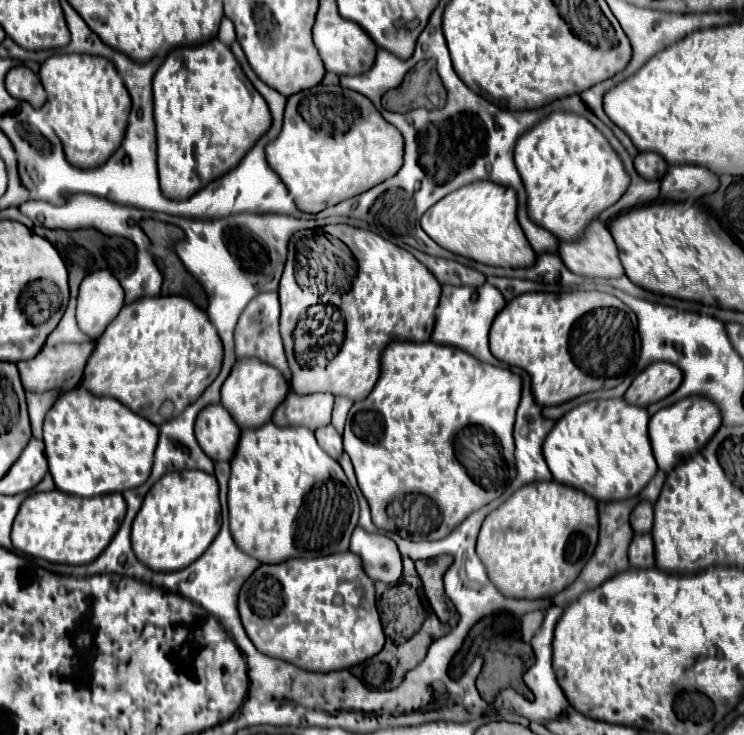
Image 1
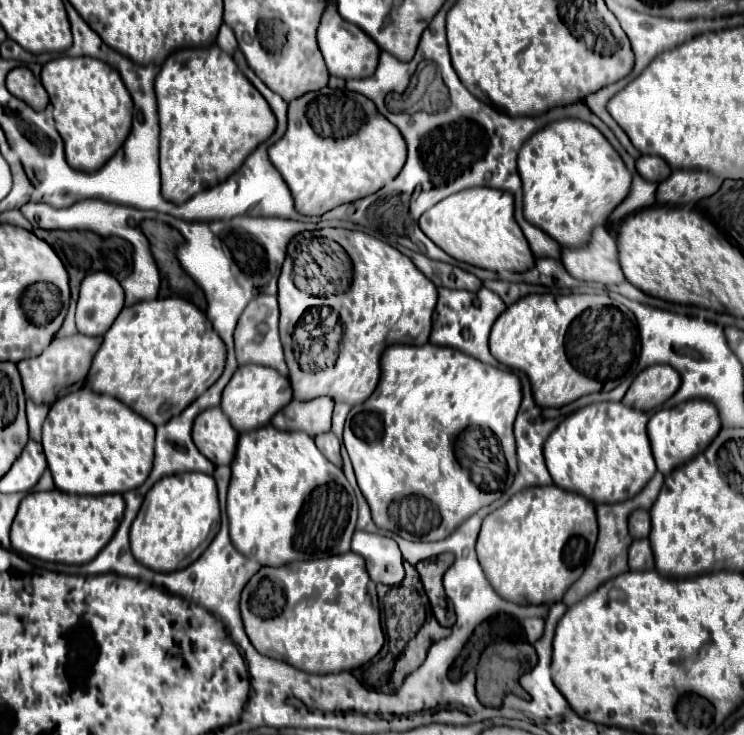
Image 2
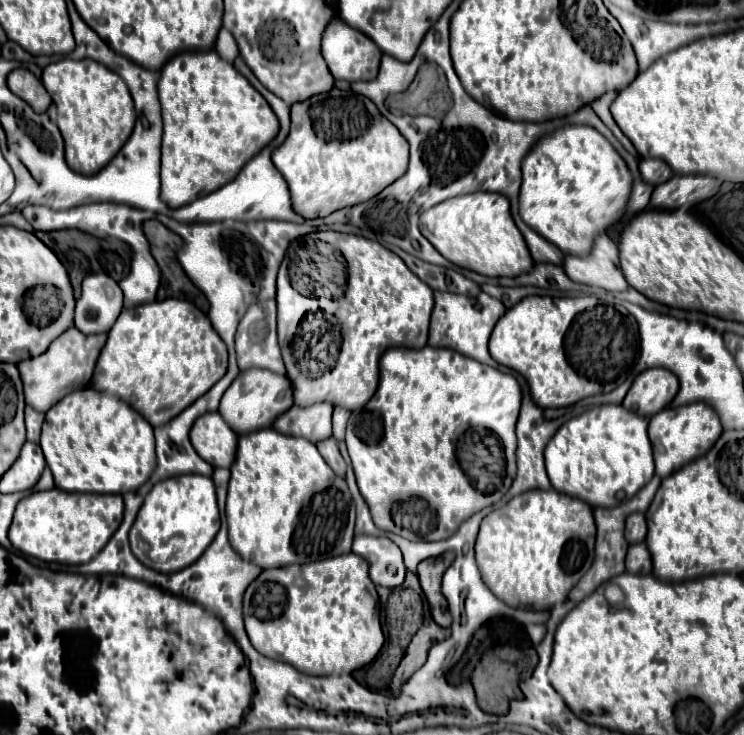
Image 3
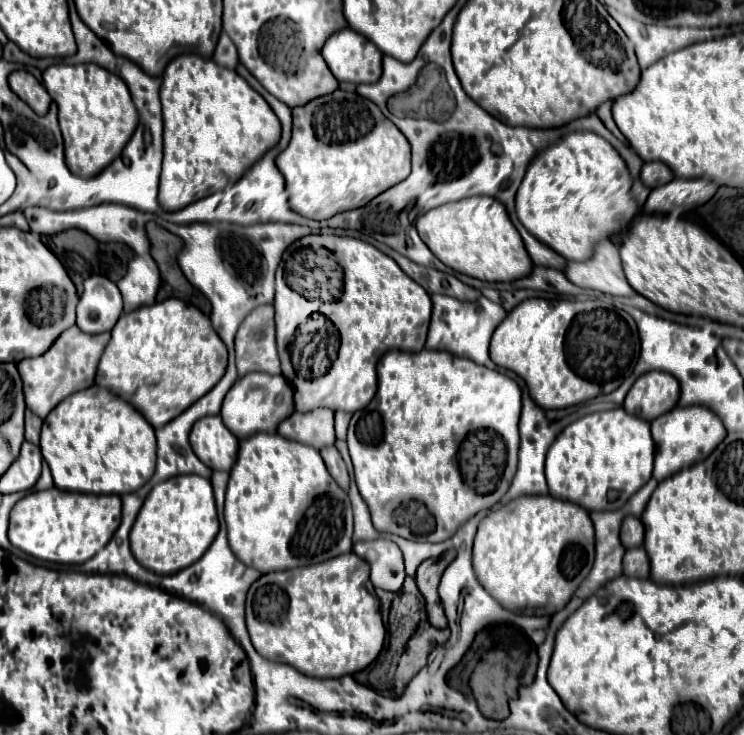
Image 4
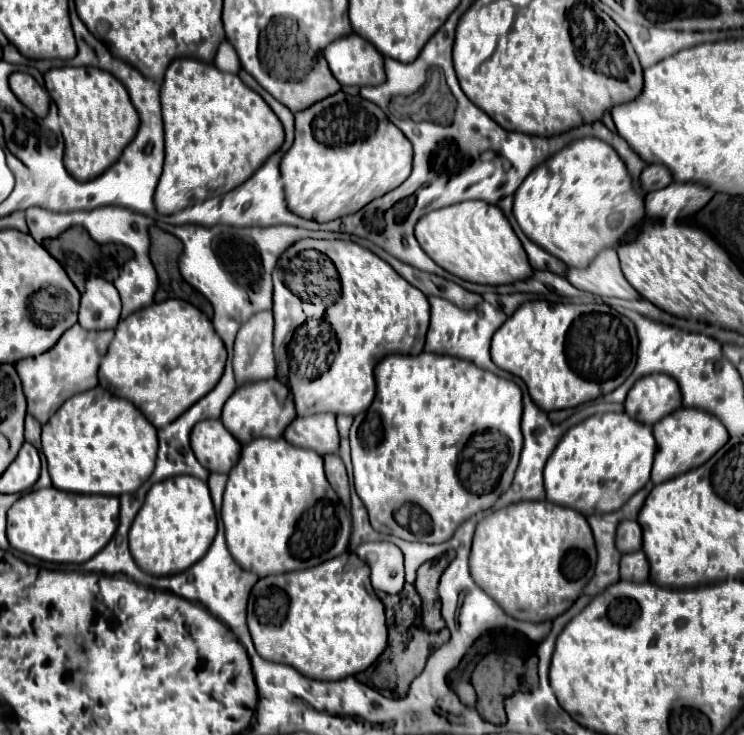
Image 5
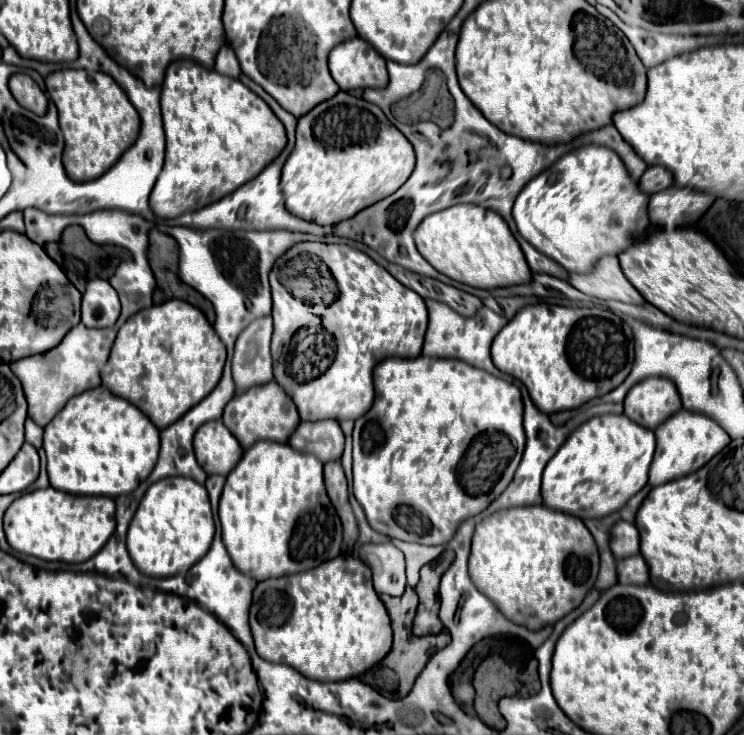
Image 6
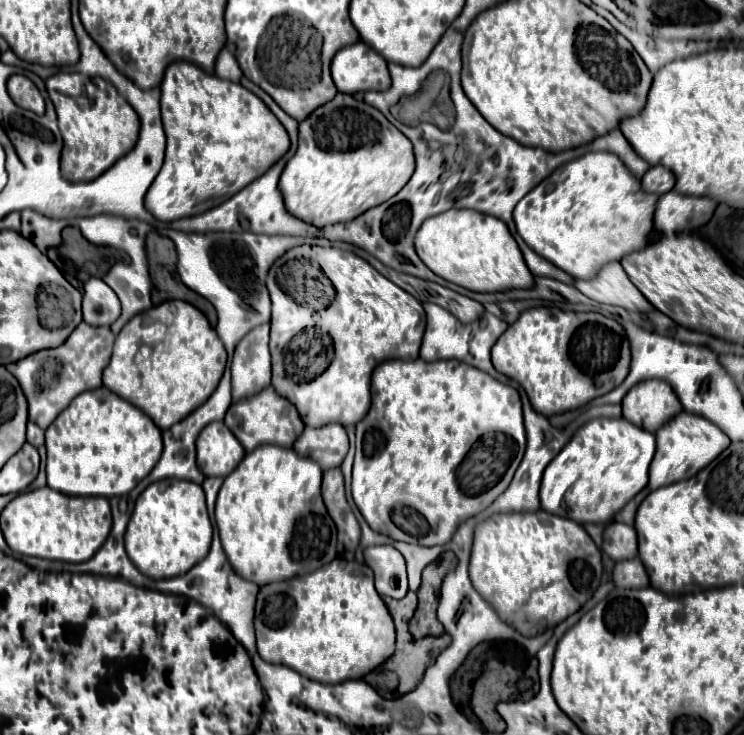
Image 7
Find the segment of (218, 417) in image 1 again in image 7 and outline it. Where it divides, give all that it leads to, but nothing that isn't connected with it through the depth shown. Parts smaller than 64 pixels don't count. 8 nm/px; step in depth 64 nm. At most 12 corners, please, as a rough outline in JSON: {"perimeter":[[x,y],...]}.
{"perimeter":[[224,422],[196,440],[204,476],[228,476],[244,448]]}

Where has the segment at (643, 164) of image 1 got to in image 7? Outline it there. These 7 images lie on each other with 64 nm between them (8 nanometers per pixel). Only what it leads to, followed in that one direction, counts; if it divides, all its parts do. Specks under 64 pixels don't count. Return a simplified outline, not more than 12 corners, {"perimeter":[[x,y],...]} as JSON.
{"perimeter":[[652,166],[642,178],[642,190],[664,194],[674,188],[674,174]]}

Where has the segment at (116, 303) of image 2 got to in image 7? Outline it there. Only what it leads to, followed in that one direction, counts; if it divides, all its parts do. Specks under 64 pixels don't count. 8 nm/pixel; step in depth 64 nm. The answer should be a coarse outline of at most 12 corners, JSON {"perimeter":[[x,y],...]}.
{"perimeter":[[104,280],[84,284],[82,316],[90,326],[110,326],[120,300]]}

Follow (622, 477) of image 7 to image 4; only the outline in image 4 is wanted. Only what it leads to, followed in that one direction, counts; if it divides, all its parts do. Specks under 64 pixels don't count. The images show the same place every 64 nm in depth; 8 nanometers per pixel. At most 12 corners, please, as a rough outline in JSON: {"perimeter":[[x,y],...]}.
{"perimeter":[[624,408],[568,424],[550,494],[618,510],[652,478],[650,422]]}

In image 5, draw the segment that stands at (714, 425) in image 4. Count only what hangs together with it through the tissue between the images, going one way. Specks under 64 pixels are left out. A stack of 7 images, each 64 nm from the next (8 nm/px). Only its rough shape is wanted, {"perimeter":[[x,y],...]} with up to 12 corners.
{"perimeter":[[700,408],[656,422],[654,484],[704,464],[728,440]]}

